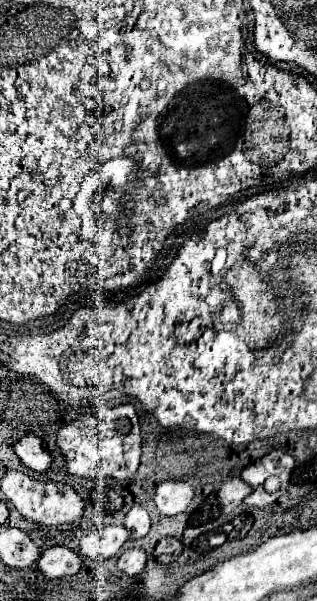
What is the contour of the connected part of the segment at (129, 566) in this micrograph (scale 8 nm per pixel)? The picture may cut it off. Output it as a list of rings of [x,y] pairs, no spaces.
[[[130,548],[118,558],[118,568],[122,572],[126,572],[128,576],[140,576],[146,566],[146,560],[148,560],[148,556],[146,556],[144,548]]]

